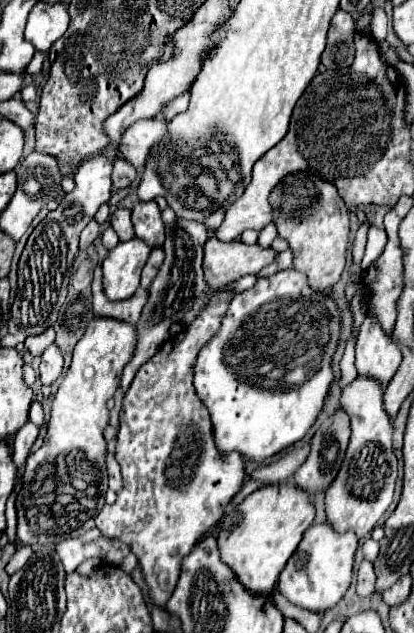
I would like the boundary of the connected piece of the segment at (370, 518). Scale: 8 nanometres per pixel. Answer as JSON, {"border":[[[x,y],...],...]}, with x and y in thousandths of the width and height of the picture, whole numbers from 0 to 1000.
{"border":[[[862,596],[843,611],[833,611],[814,646],[833,649],[848,662],[848,697],[814,757],[785,776],[785,810],[790,826],[809,839],[853,839],[872,852],[896,842],[949,791],[959,757],[959,722],[944,706],[949,668],[925,646],[920,608],[891,596]]]}

